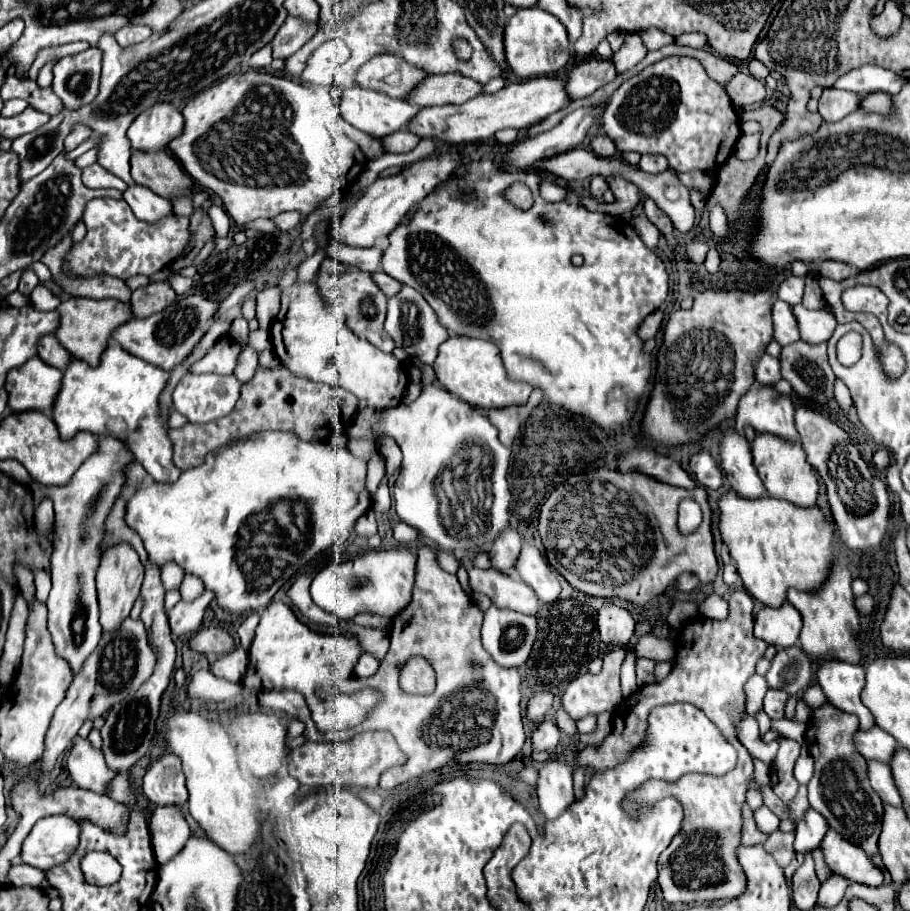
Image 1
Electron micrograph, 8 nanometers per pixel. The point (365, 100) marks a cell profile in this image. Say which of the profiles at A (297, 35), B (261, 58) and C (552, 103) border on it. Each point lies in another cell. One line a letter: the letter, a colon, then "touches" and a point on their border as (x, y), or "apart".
A: apart
B: apart
C: touches (412, 117)

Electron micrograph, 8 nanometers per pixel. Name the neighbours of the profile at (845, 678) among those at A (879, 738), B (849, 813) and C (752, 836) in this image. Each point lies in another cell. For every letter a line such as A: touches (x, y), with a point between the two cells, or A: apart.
A: touches (867, 729)
B: touches (846, 712)
C: apart

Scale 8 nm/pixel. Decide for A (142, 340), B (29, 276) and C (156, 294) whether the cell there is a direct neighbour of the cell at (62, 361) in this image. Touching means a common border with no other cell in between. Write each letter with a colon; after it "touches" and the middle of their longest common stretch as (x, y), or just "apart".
A: apart
B: apart
C: apart

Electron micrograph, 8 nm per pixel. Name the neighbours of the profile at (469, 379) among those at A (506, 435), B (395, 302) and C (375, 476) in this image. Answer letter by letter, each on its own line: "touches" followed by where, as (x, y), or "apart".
A: touches (512, 404)
B: touches (437, 349)
C: apart

